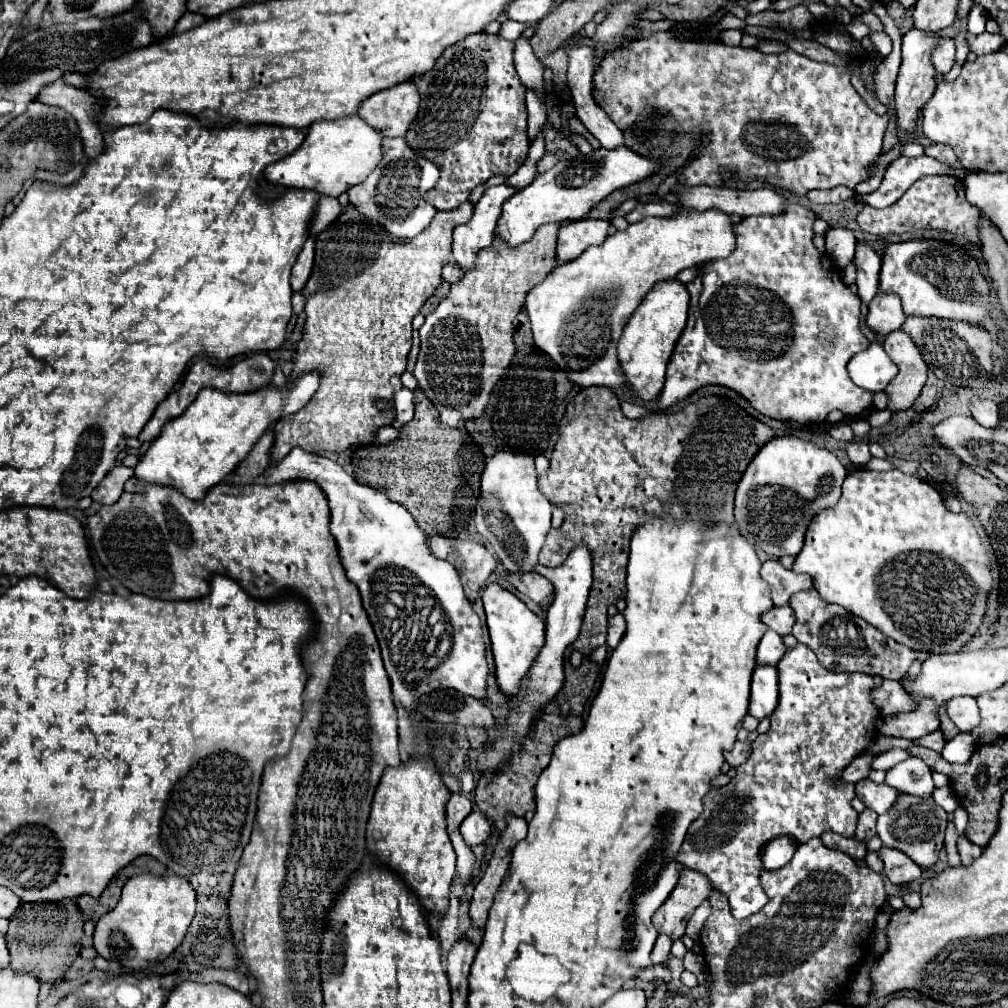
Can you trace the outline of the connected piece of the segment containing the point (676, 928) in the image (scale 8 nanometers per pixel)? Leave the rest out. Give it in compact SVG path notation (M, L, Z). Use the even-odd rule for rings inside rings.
M682 869L674 893L670 893L670 897L662 903L662 909L654 913L654 927L658 933L668 935L670 939L680 939L690 915L704 899L708 899L710 891L710 881L702 873Z

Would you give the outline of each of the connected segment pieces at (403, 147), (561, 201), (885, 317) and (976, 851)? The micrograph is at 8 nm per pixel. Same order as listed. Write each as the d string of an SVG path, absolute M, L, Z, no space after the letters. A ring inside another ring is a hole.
M384 137L382 151L384 157L378 167L368 175L366 181L348 189L348 199L358 209L358 213L374 223L380 223L388 233L398 237L416 237L436 215L436 209L426 203L422 195L436 185L440 171L432 161L426 161L414 153L402 137Z
M628 147L610 149L596 149L590 155L578 155L574 159L558 161L554 169L538 175L528 187L516 191L506 205L502 205L502 215L496 225L496 235L506 241L506 245L516 247L530 241L536 229L544 223L564 223L564 221L580 221L584 219L590 209L608 197L618 187L626 187L646 179L650 173L658 169L658 163L638 153L630 151Z
M878 293L868 305L866 325L880 337L886 337L886 335L898 331L902 327L904 319L906 319L906 315L904 315L900 299L896 295Z
M960 837L958 839L958 851L960 851L960 859L962 859L962 865L970 865L976 857L982 855L982 847L974 845L970 839L966 837Z

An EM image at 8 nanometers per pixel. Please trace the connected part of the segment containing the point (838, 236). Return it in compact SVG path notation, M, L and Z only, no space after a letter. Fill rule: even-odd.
M839 225L831 226L826 231L826 253L830 255L830 259L842 269L848 263L852 263L854 259L854 247L857 240L854 233L848 229L844 229Z

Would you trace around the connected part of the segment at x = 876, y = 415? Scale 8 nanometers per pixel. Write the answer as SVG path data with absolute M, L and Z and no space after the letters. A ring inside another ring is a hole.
M874 411L874 413L870 413L866 419L868 419L868 423L872 425L872 427L882 427L882 425L886 425L888 421L890 421L890 411Z

